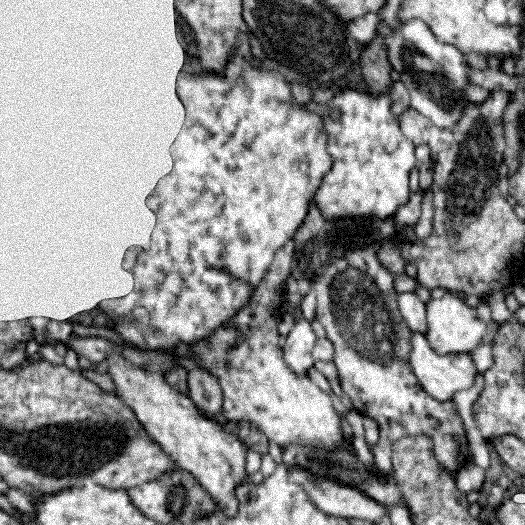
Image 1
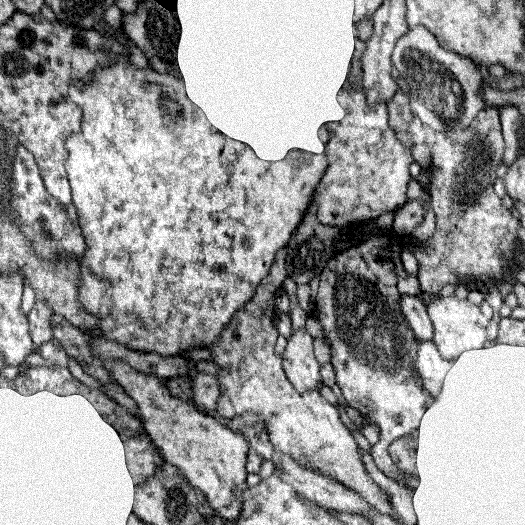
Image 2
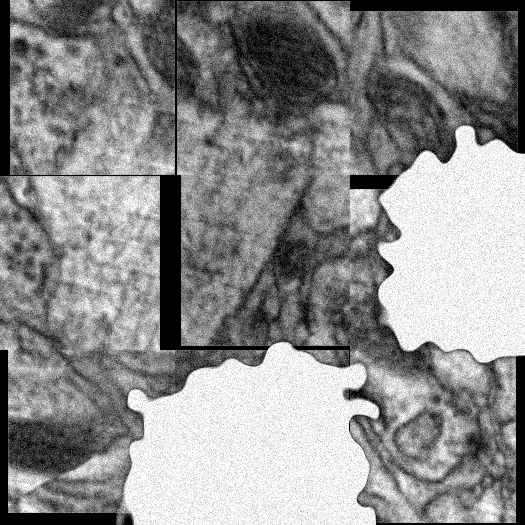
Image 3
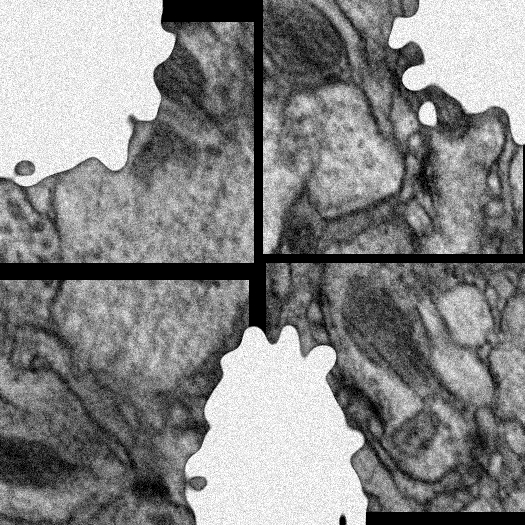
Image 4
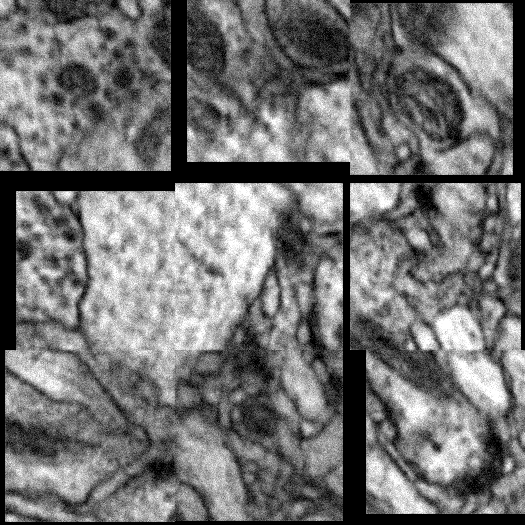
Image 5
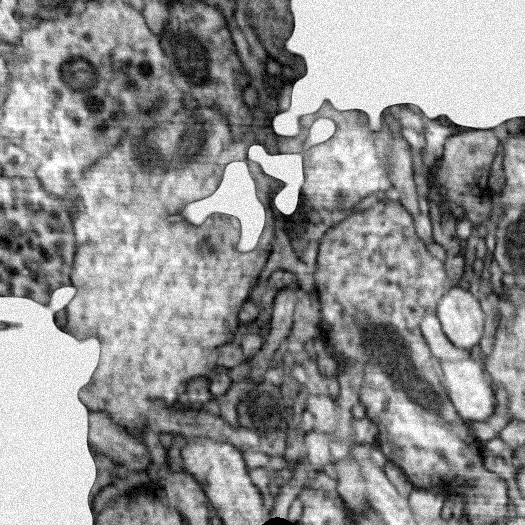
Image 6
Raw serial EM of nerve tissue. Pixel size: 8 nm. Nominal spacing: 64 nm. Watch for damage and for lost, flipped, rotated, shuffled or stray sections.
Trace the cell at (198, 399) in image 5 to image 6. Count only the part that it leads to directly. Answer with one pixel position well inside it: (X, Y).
(199, 393)

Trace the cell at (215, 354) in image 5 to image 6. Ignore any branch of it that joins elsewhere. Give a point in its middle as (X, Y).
(231, 355)

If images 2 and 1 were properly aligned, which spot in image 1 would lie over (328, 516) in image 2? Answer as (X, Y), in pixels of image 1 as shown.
(328, 516)

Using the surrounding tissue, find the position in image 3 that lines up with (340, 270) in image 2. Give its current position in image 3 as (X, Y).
(330, 276)

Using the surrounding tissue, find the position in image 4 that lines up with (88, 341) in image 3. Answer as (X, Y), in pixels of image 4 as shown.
(105, 347)

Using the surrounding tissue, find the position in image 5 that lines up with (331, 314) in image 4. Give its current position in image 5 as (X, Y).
(321, 335)

